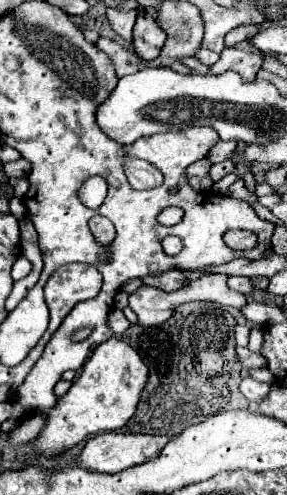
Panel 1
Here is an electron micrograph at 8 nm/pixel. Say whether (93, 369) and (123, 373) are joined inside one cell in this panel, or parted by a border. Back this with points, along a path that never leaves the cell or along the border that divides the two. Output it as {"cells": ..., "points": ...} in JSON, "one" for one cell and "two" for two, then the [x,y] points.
{"cells":"one","points":[[115,362]]}

